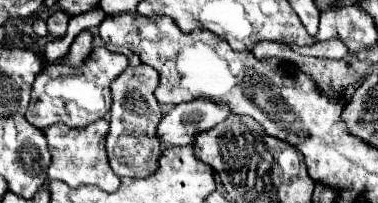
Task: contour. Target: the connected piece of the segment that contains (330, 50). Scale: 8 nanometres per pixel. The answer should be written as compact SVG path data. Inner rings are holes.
M331 39L311 46L295 47L295 51L299 51L300 54L305 56L331 59L341 59L348 54L347 47L339 39Z

